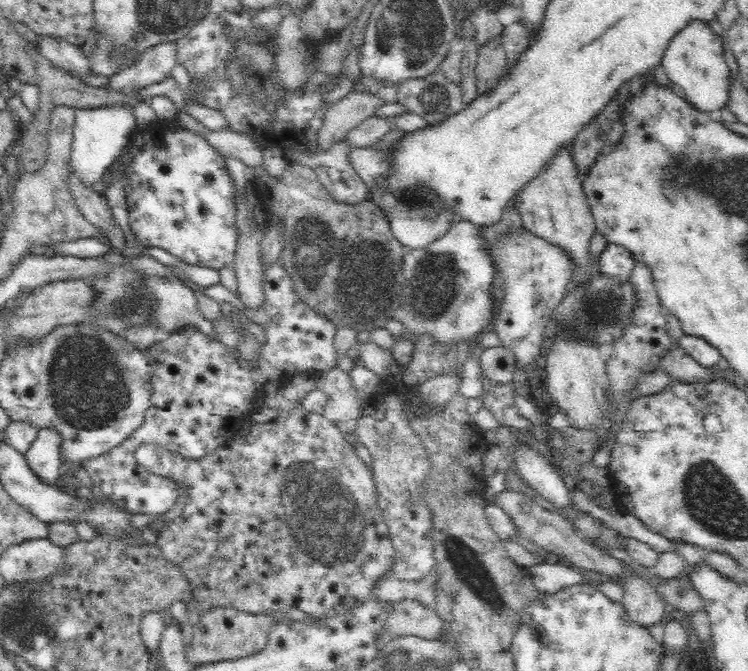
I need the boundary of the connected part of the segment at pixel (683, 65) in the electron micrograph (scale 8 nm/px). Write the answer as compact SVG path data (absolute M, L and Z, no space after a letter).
M692 21L670 40L661 59L671 85L679 89L698 110L718 114L728 96L729 68L725 63L721 37L714 33L708 21Z

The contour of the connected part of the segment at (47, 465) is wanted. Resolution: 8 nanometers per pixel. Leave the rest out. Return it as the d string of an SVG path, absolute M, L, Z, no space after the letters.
M44 426L25 454L29 465L38 476L56 482L63 454L63 436L57 426Z

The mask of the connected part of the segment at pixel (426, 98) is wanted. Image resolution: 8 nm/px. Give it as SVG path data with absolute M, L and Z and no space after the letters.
M440 67L430 76L406 80L398 86L395 102L426 124L437 125L464 108L464 97L461 85L450 82Z

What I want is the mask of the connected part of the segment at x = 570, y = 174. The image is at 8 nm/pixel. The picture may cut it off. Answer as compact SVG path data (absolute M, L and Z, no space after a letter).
M566 149L542 171L532 183L524 187L516 196L517 205L520 209L524 230L533 232L542 238L559 244L568 249L574 261L578 263L578 274L574 282L580 282L590 274L589 265L589 241L596 231L595 220L589 207L586 195L569 149Z

